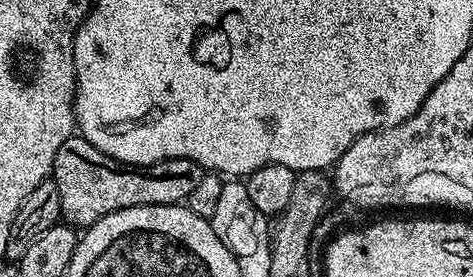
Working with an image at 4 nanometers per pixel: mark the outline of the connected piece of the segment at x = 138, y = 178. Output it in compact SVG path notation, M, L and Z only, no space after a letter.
M74 134L67 142L63 142L63 146L59 146L59 154L55 154L51 179L59 186L59 202L64 223L84 230L99 222L99 218L107 218L107 214L115 214L124 208L137 208L148 204L181 204L188 201L191 190L195 190L195 186L203 182L205 175L206 169L187 158L160 160L144 166L121 164L115 158L103 154L91 142L87 142L84 136Z

